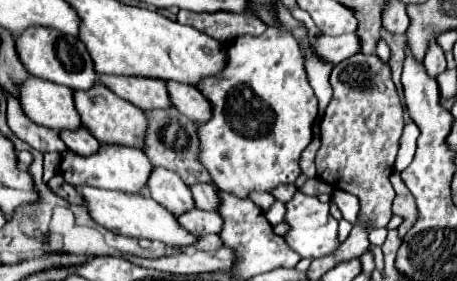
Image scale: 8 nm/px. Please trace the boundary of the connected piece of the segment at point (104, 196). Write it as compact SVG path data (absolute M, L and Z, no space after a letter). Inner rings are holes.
M79 187L79 193L83 195L83 205L89 213L89 217L93 221L97 221L97 225L113 231L113 233L121 233L127 237L145 237L145 239L159 239L171 247L179 247L179 249L189 249L197 237L191 233L185 233L185 229L181 229L175 221L175 217L161 205L157 205L157 201L153 201L149 195L145 193L125 193L125 191L107 191L107 189L97 189L97 187Z

